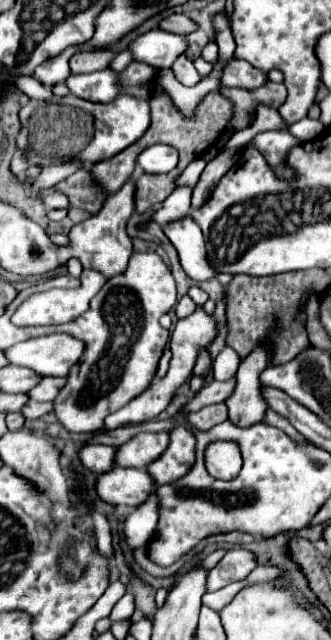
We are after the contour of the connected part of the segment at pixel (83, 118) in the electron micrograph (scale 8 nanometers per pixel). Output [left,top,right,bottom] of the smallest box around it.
[28,95,150,163]

